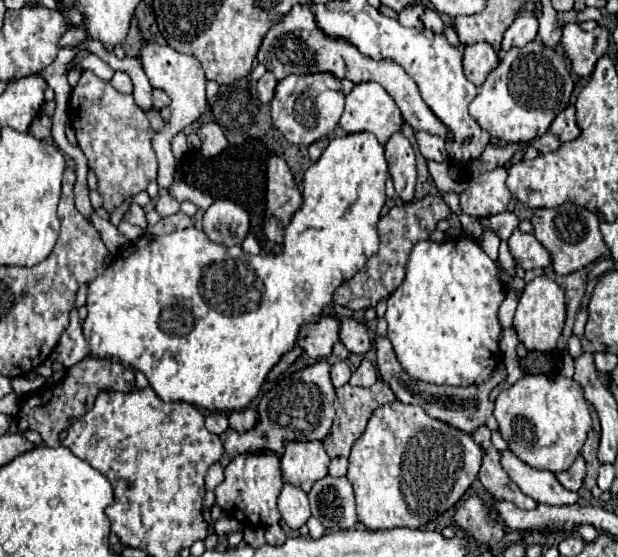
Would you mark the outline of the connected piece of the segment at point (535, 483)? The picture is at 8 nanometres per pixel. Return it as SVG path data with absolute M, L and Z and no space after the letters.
M500 452L502 466L508 472L508 476L518 484L518 488L534 498L538 504L548 506L570 506L576 504L580 494L566 490L552 472L544 472L538 468L532 468L524 464L520 458L516 458L512 452Z

